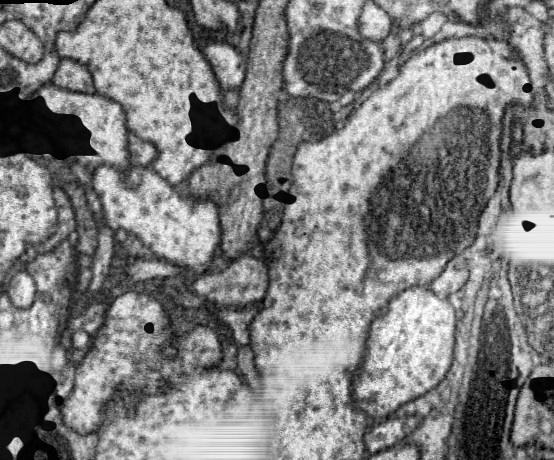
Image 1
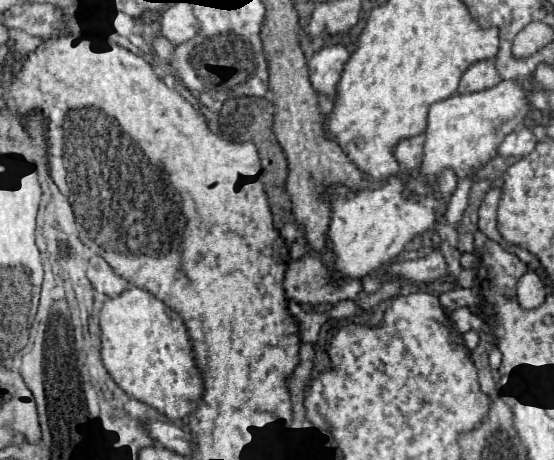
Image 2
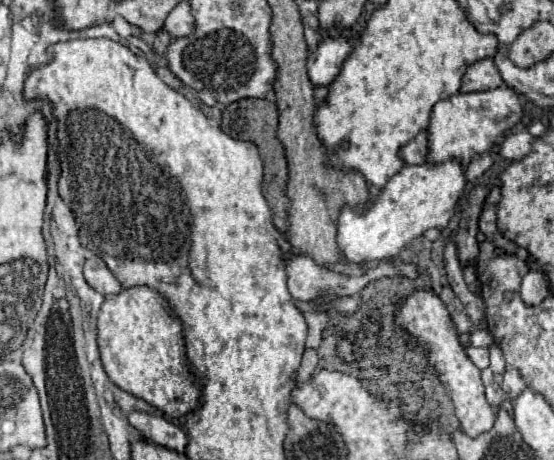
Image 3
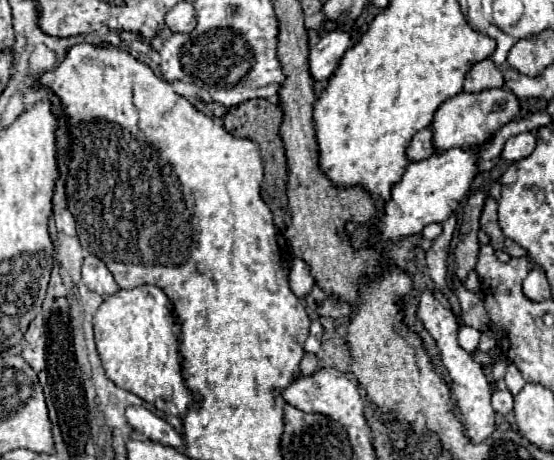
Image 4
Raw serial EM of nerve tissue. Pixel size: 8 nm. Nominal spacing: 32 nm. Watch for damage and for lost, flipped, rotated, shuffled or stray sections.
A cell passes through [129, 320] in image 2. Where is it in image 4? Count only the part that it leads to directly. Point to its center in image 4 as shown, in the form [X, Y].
[137, 337]

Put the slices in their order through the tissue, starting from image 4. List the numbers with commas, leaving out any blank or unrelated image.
4, 3, 1, 2

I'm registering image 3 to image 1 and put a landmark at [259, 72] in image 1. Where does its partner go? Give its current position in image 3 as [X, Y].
[294, 72]

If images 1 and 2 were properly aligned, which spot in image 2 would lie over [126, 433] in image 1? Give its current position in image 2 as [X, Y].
[427, 433]

